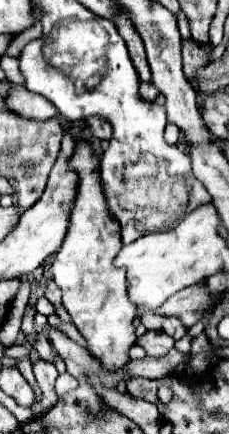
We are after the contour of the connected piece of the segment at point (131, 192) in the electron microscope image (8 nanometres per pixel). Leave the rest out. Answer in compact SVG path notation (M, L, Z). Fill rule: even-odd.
M108 21L104 23L104 27L108 27L110 49L112 49L108 71L104 79L92 91L84 91L84 95L76 95L76 91L72 91L72 79L68 79L62 71L56 71L54 67L48 67L48 63L44 63L44 55L40 55L40 43L44 43L44 37L30 41L22 49L18 61L20 61L20 71L26 79L26 89L32 93L40 93L48 101L52 101L60 111L60 115L64 115L64 119L76 121L88 115L98 115L112 125L114 129L112 147L106 149L100 161L100 179L102 179L108 209L112 217L120 223L122 243L128 245L142 235L172 229L176 221L188 215L188 211L192 211L194 207L202 203L212 203L212 197L208 197L206 187L192 175L190 157L164 141L164 127L166 127L164 107L146 103L138 97L140 79L128 57L126 43L118 35L114 23ZM146 155L152 157L154 163L158 161L158 169L146 169L146 181L142 179L140 185L138 181L136 185L132 185L132 181L126 181L126 167L140 163L140 159Z

